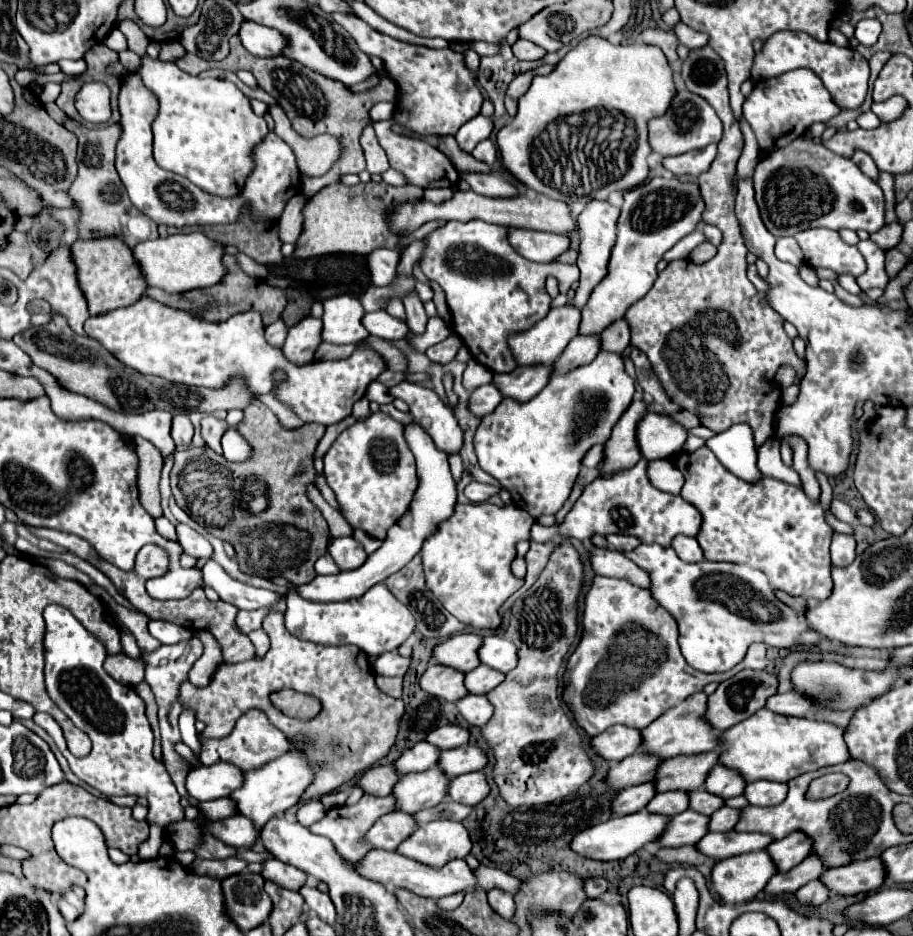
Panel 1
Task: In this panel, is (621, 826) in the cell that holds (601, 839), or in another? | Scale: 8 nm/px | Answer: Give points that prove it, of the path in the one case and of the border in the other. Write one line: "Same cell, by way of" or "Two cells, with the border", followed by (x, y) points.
Same cell, by way of (612, 835)

